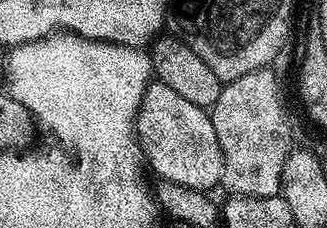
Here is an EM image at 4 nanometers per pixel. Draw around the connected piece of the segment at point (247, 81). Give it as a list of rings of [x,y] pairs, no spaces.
[[[272,68],[263,70],[255,70],[254,72],[246,72],[246,76],[238,76],[238,80],[227,83],[221,89],[218,100],[210,107],[212,123],[214,124],[214,132],[218,132],[218,144],[222,148],[222,160],[224,161],[224,181],[223,189],[228,189],[227,192],[232,196],[243,196],[246,198],[275,198],[281,193],[284,184],[284,165],[288,159],[290,151],[293,149],[292,130],[288,127],[288,114],[284,111],[284,102],[280,99],[280,82],[276,79],[276,74]]]

